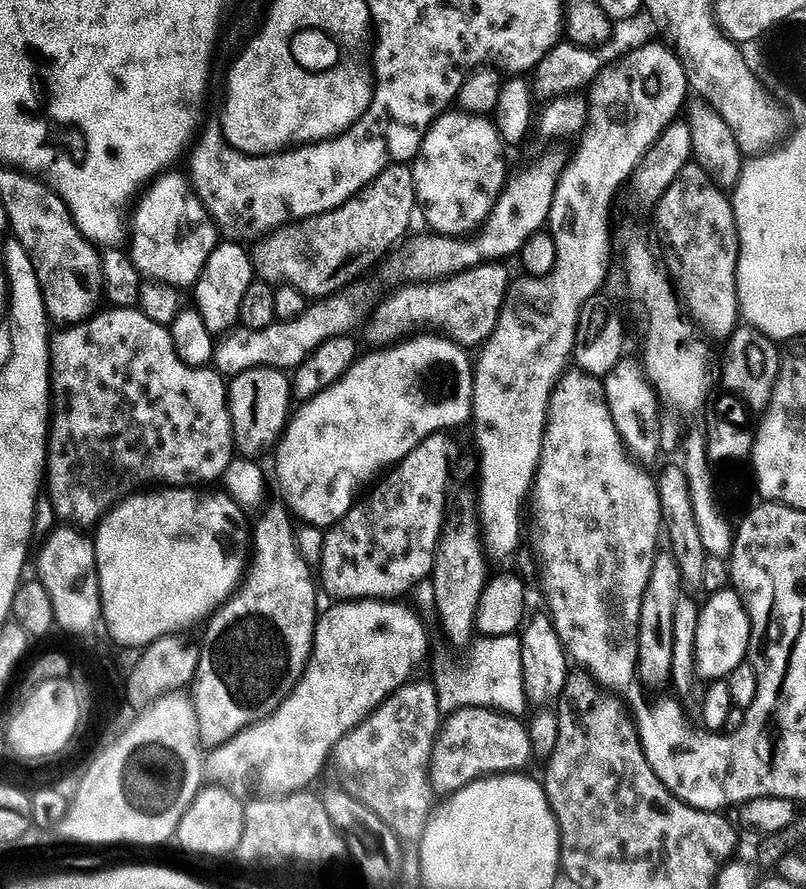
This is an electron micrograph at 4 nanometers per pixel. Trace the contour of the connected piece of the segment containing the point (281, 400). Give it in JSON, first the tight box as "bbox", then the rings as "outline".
{"bbox":[228,368,293,458],"outline":[[[247,368],[245,372],[231,377],[228,384],[228,409],[235,451],[240,456],[255,452],[260,458],[265,455],[267,448],[275,449],[284,435],[284,429],[288,427],[293,408],[292,382],[287,371],[279,368]]]}

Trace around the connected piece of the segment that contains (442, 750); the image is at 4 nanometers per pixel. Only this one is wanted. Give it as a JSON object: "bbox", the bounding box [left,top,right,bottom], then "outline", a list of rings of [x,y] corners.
{"bbox":[431,707,533,794],"outline":[[[463,707],[451,714],[456,718],[456,732],[448,732],[443,742],[437,740],[432,749],[432,759],[436,761],[431,768],[433,793],[451,794],[473,780],[515,773],[533,755],[529,729],[520,725],[519,719],[474,707]]]}

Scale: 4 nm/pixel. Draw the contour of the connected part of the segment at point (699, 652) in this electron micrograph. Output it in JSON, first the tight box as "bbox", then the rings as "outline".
{"bbox":[696,590,750,682],"outline":[[[735,590],[714,592],[700,608],[698,632],[696,634],[696,676],[704,682],[727,681],[732,672],[738,670],[748,659],[750,626],[744,600]]]}

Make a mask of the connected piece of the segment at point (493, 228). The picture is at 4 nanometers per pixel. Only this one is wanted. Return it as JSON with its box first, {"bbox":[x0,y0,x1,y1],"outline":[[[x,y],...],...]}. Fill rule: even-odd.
{"bbox":[456,156,562,271],"outline":[[[550,156],[529,171],[513,173],[505,183],[504,192],[485,224],[484,231],[477,235],[477,242],[474,238],[456,238],[456,248],[460,248],[460,252],[456,252],[456,260],[460,260],[460,264],[471,271],[483,262],[498,262],[502,258],[519,255],[530,237],[547,225],[561,168],[562,162]],[[528,188],[532,188],[532,196],[528,196]]]}

